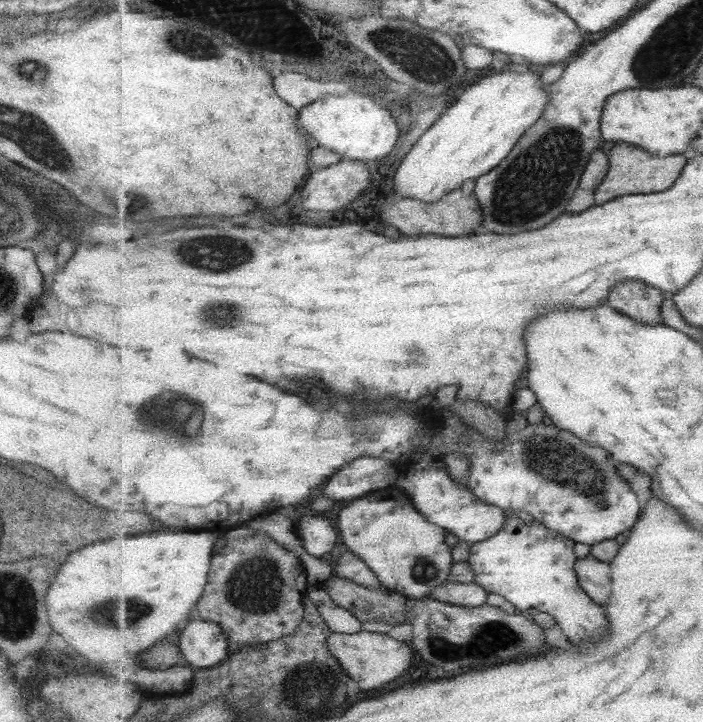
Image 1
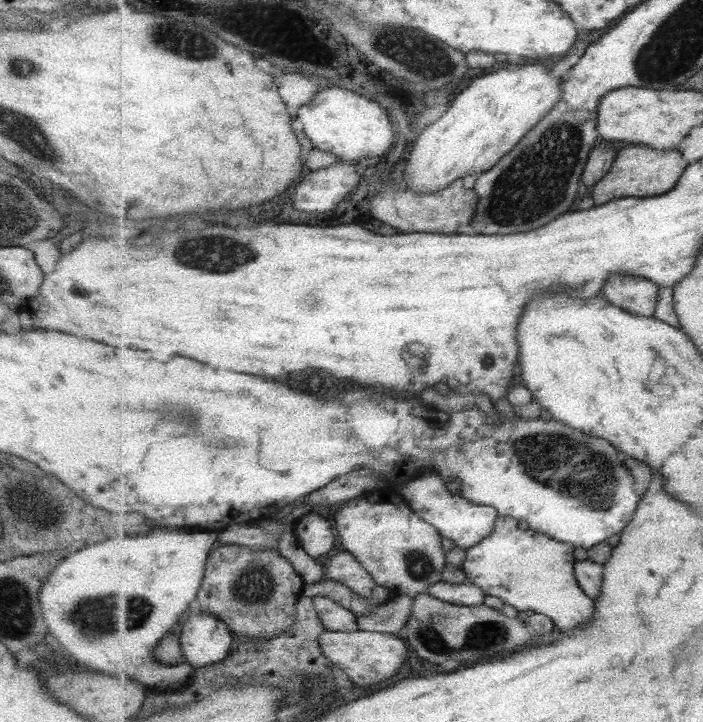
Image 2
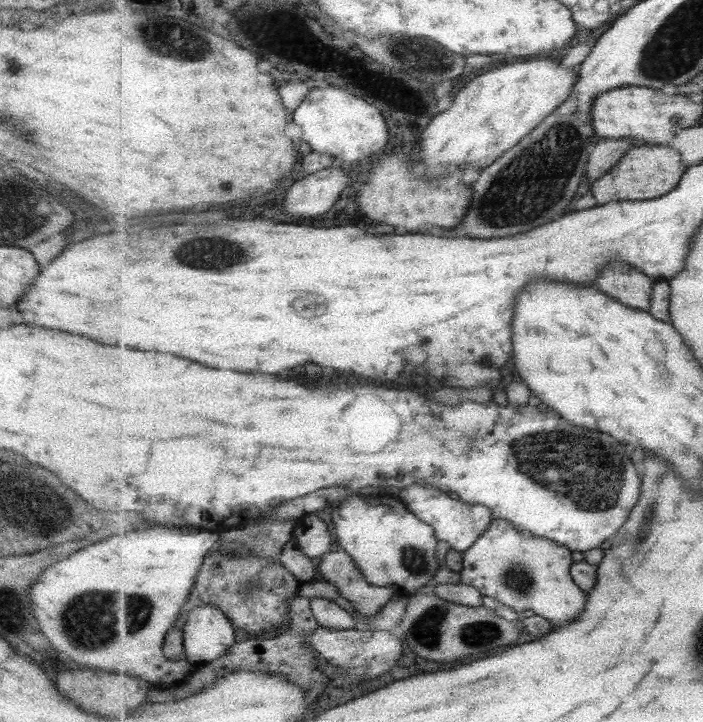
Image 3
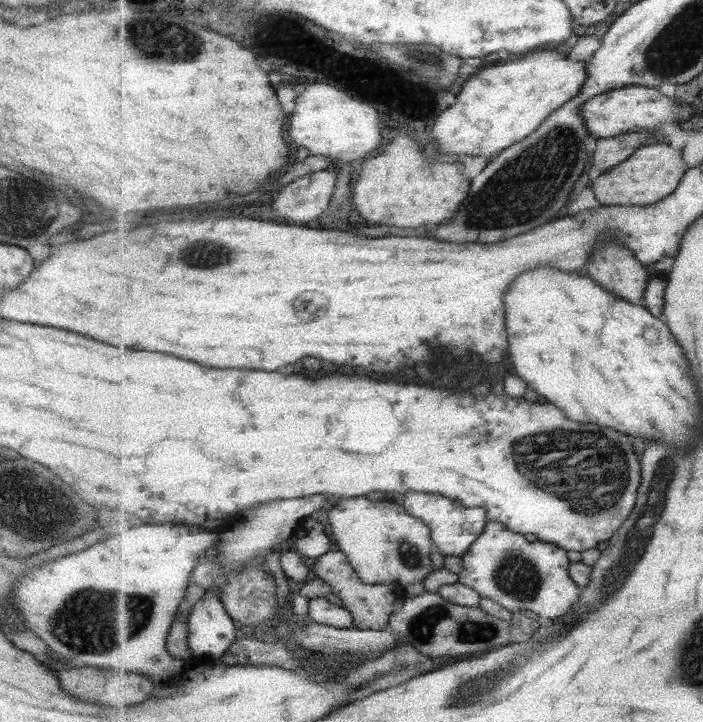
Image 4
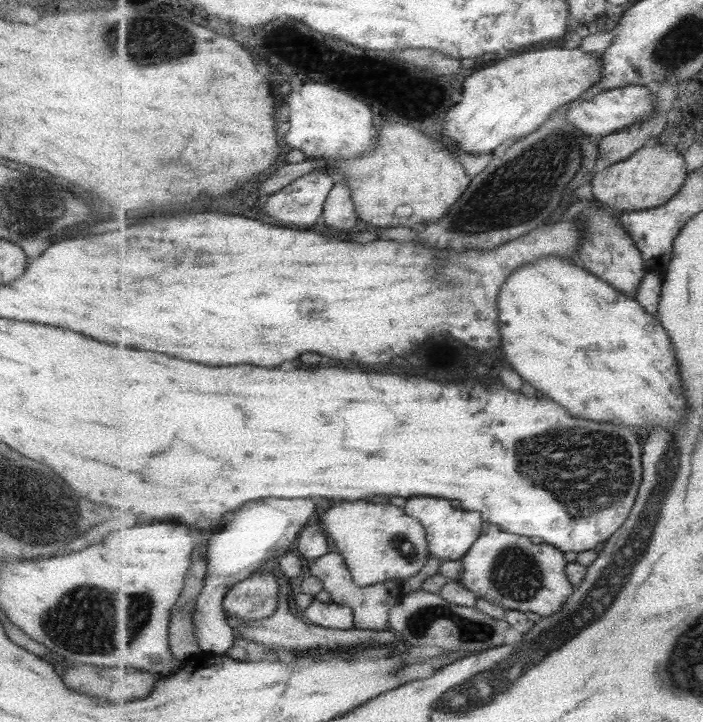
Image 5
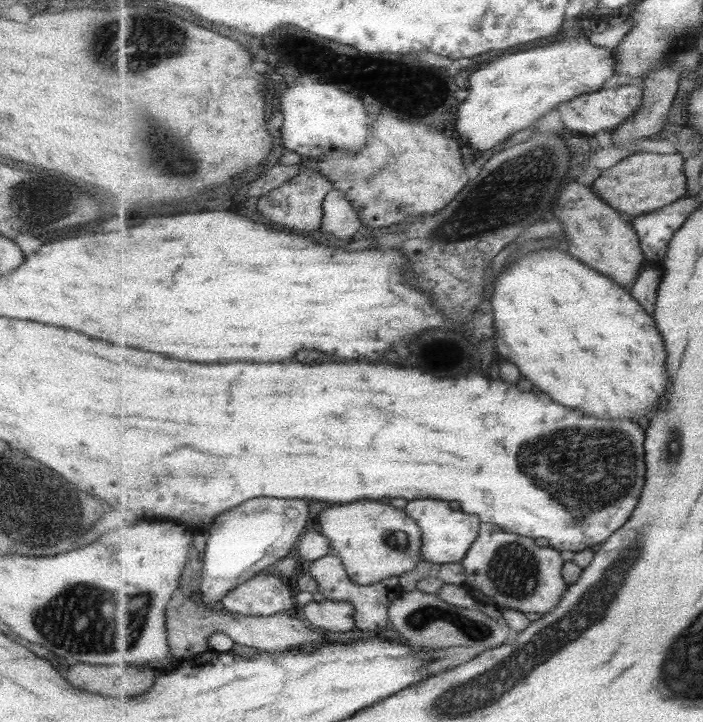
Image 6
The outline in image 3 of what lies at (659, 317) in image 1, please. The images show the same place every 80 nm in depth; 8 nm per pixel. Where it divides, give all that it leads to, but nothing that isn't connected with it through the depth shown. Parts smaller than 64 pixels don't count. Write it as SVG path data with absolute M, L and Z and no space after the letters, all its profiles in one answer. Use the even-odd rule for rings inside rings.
M613 261L609 267L601 270L595 286L605 294L639 310L650 312L654 297L654 281L637 267L631 267L623 261Z

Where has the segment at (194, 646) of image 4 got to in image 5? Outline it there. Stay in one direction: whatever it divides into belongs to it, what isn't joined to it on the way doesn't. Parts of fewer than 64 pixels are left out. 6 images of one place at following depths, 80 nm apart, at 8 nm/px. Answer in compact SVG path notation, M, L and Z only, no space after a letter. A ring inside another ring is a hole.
M267 498L259 502L245 504L241 510L235 510L222 518L221 532L213 534L211 542L207 542L208 574L204 587L197 597L194 623L196 639L202 652L221 656L232 648L237 636L227 622L224 600L227 593L244 578L255 573L258 566L278 554L290 554L289 546L298 542L300 533L306 528L309 518L313 516L317 504L309 498L305 500L281 500Z

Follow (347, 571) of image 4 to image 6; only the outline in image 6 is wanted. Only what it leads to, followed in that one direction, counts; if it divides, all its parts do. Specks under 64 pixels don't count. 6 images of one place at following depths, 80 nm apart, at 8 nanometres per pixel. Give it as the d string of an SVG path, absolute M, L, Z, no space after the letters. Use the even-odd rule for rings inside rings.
M327 555L314 560L309 566L309 572L317 579L321 594L335 602L350 602L356 607L356 628L359 630L387 629L390 627L389 609L392 601L389 600L391 589L382 583L371 586L357 584L349 575L344 562L339 555Z

